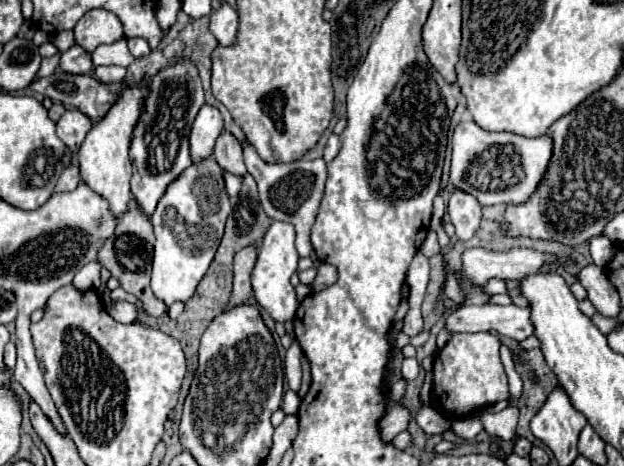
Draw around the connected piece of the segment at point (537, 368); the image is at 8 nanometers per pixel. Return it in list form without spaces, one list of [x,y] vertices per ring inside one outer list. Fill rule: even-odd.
[[[539,348],[529,350],[525,354],[525,358],[527,358],[527,366],[515,367],[521,378],[523,378],[523,392],[521,392],[521,398],[516,403],[510,400],[510,405],[517,404],[517,407],[521,410],[519,424],[517,424],[517,434],[525,436],[535,446],[545,448],[529,432],[529,420],[533,418],[533,414],[537,412],[537,408],[541,408],[541,404],[545,402],[547,394],[557,386],[557,378],[553,376],[551,368],[545,364],[545,358],[543,358],[543,354],[541,354]]]

